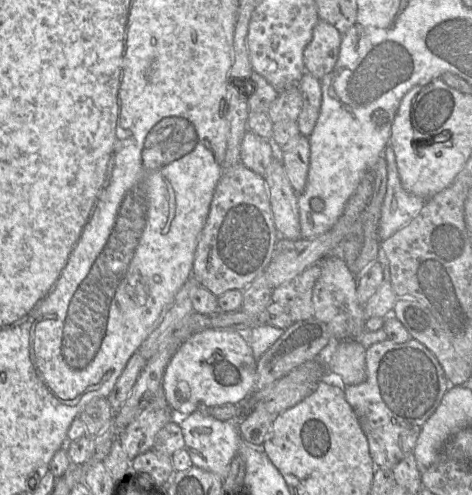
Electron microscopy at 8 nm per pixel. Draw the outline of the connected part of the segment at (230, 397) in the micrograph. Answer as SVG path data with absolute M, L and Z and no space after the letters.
M205 328L177 349L164 371L162 388L173 411L178 416L187 416L198 408L244 403L255 385L256 371L257 361L244 333Z

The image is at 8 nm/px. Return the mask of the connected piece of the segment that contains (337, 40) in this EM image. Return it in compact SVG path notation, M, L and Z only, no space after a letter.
M319 21L303 54L306 72L321 80L337 62L342 35L331 24Z

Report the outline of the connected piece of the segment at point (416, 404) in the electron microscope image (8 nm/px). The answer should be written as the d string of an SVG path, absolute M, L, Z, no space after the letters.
M415 339L402 344L385 340L366 351L366 380L344 389L367 437L376 468L393 469L412 453L425 422L439 407L450 383L435 355Z

